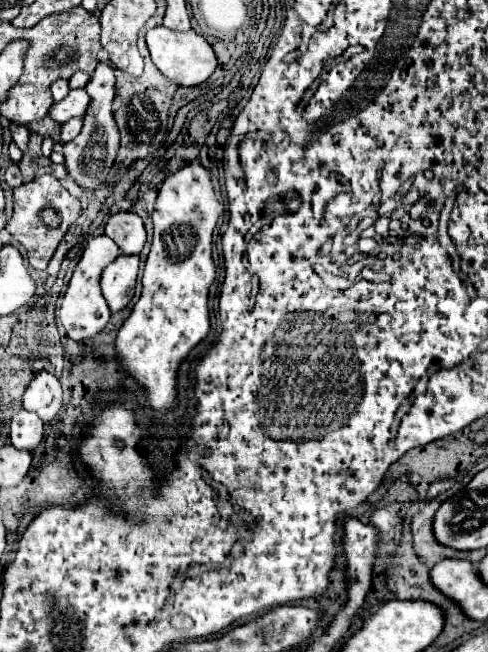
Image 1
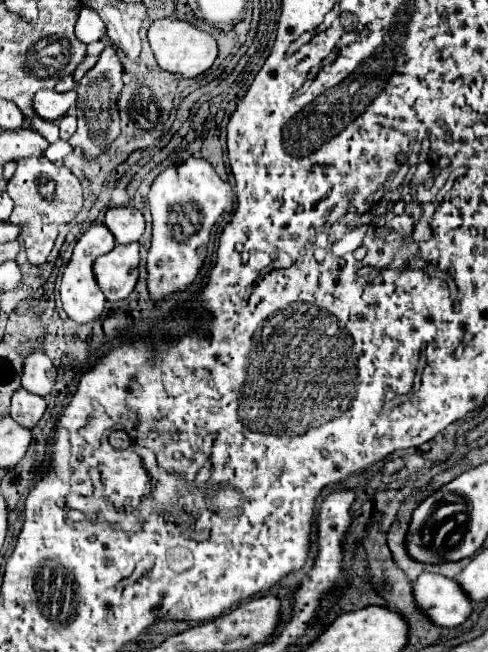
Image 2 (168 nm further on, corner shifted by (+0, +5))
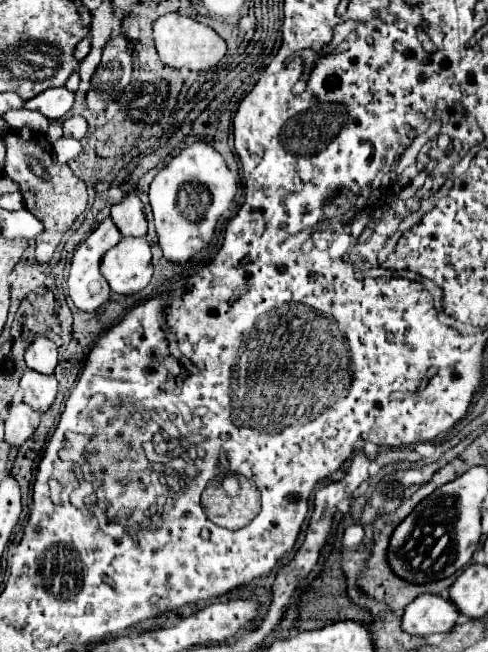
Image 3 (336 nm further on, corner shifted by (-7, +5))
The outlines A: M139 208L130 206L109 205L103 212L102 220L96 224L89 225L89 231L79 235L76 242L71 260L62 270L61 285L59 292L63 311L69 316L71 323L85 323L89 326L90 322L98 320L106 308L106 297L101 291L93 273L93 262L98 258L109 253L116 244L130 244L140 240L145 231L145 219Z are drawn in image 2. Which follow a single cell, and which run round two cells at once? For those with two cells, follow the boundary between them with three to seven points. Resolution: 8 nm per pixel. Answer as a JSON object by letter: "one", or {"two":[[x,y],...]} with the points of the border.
{"A":{"two":[[102,219],[109,231],[116,243]]}}

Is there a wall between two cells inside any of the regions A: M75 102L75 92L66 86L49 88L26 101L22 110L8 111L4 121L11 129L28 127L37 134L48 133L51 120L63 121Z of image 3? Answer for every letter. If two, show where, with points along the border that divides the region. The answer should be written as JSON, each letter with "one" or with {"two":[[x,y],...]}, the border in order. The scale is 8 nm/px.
{"A":{"two":[[24,108],[36,110],[50,120]]}}

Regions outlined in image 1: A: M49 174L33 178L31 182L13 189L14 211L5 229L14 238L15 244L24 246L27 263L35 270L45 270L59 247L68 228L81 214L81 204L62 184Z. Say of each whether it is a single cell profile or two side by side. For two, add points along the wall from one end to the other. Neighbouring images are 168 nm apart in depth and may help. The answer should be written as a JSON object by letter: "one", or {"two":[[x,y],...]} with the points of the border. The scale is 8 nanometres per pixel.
{"A":"one"}

